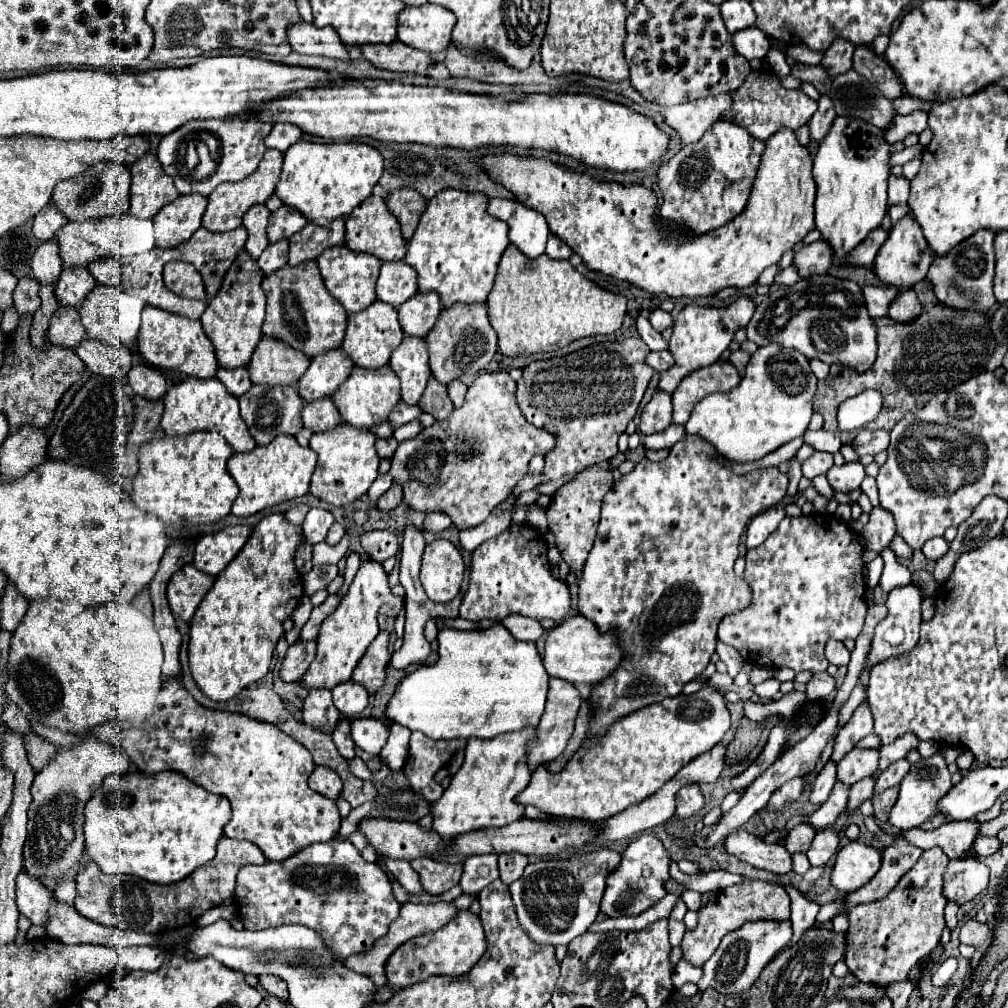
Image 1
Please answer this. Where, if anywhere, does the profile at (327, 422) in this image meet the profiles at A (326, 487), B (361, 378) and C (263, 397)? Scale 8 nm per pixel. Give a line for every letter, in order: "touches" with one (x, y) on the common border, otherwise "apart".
A: touches (328, 429)
B: touches (337, 409)
C: touches (300, 415)

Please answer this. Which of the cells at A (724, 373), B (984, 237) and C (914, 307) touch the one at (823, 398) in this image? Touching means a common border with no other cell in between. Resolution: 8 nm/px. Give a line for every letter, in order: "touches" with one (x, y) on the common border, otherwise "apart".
A: apart
B: touches (961, 309)
C: touches (904, 324)

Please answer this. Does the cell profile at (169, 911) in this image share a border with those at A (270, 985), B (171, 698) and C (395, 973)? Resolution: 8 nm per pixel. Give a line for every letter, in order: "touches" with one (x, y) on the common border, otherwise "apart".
A: apart
B: touches (249, 841)
C: apart

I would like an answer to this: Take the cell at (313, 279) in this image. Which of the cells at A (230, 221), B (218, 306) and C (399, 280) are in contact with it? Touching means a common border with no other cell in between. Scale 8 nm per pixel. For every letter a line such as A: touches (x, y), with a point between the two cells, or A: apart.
A: apart
B: touches (264, 307)
C: apart

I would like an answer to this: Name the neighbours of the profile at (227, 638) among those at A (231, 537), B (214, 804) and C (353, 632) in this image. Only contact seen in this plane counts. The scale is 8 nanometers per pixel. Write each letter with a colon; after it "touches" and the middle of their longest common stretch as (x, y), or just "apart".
A: touches (236, 555)
B: apart
C: apart

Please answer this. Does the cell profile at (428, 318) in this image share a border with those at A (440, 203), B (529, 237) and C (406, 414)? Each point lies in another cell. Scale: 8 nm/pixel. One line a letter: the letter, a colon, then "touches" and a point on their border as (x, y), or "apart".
A: touches (436, 296)
B: apart
C: apart

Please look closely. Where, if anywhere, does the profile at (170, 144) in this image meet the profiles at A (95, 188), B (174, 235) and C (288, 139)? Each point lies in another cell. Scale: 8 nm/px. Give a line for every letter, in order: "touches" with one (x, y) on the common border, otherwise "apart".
A: apart
B: touches (194, 193)
C: touches (263, 141)

